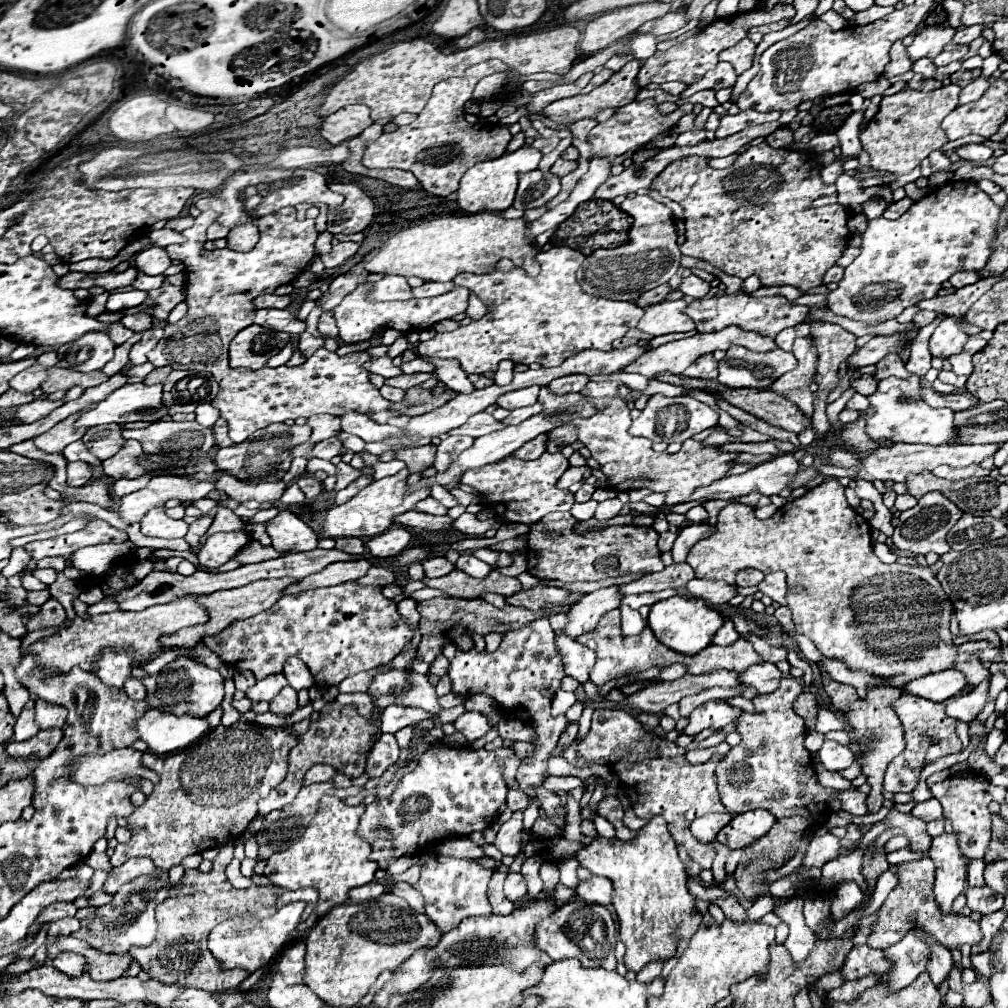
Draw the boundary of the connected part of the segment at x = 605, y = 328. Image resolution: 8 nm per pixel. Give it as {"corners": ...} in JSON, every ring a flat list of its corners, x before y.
{"corners":[[556,246,546,252,540,252,536,258,540,262,538,276,528,276,522,268,514,266,510,260,500,260,498,266,486,274,458,274,454,278,456,286,466,286,470,292,474,292,488,306,488,314,480,320,470,322,468,326,458,326,454,332,436,334,428,342,420,342,418,354,430,358,454,358,468,374,496,372,502,360,512,360,514,364,538,362,542,366,558,366,568,356,586,348,610,350,612,342,622,338,642,318,644,310,632,302,618,302,618,300,590,296,580,288,580,284,576,282,576,270,584,260,584,254,580,250,572,250,568,246]]}

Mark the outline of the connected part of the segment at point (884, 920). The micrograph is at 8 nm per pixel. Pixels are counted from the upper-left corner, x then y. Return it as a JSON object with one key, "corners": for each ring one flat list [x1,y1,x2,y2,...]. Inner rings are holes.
{"corners":[[930,856,900,864,896,876,898,876,898,886,888,894,886,902,880,906,866,946,886,950,886,946,902,940,902,936,910,932,910,916,914,916,914,926,930,932,940,944,944,944,944,940,946,940,946,946,950,950,960,948,962,944,976,944,982,938,980,926,970,916,962,916,956,912,942,914,942,910,938,910,938,904,936,904,936,898,932,892,932,888,934,888,934,864,932,864]]}

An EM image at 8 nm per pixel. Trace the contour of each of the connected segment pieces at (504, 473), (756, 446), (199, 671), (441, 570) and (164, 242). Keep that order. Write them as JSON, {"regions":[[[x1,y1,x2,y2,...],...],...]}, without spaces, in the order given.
{"regions":[[[558,452,558,454,542,454,538,460,530,460,530,462,524,462,524,460,518,460,518,458,504,458,502,462,496,462,496,464,488,464,488,466,482,466,478,470,468,470,464,476,462,476,462,484,474,488,478,494,482,494,482,498,492,504,496,510,502,513,498,514,500,520,503,522,522,523,522,524,535,524,544,518,546,514,550,512,568,512,572,506,574,506,574,496,568,492,568,490,558,490,556,488,556,480,564,474,564,470,568,468,568,460]],[[734,442,726,443,720,446,724,452,745,452,751,454,769,453,777,455,778,449,773,442]],[[178,656,174,662,164,666,160,672,146,674,140,682,148,690,148,696,146,696,148,706,156,710,166,710,170,714,190,714,190,716,204,718,214,708,218,708,224,698,222,674,188,656]],[[442,556,428,558,426,562,422,562,422,566,424,566,426,576,430,576,430,578,438,578,438,576,450,574,454,570,454,566,450,566,450,562,446,558,442,558]],[[168,228,150,230,148,238,154,246,162,246,162,248,170,246,170,244,176,244,176,242,184,242,184,236,180,232,174,232,174,230,168,230]]]}

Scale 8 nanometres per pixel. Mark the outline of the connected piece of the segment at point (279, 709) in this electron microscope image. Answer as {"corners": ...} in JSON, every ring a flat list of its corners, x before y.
{"corners":[[284,686,282,692,270,702,270,712,274,714,292,714,298,708,298,696,292,686]]}

